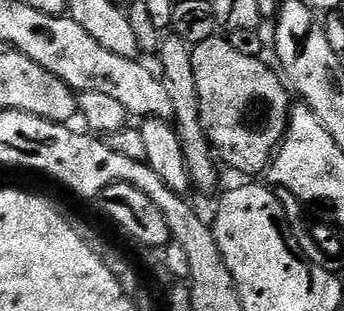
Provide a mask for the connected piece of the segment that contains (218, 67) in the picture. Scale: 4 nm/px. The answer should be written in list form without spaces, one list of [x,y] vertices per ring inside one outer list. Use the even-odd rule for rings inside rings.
[[[222,36],[197,43],[192,49],[202,131],[217,157],[242,174],[258,174],[261,170],[263,173],[269,167],[290,123],[291,91],[279,71],[269,70],[264,63],[262,58],[236,52]]]

